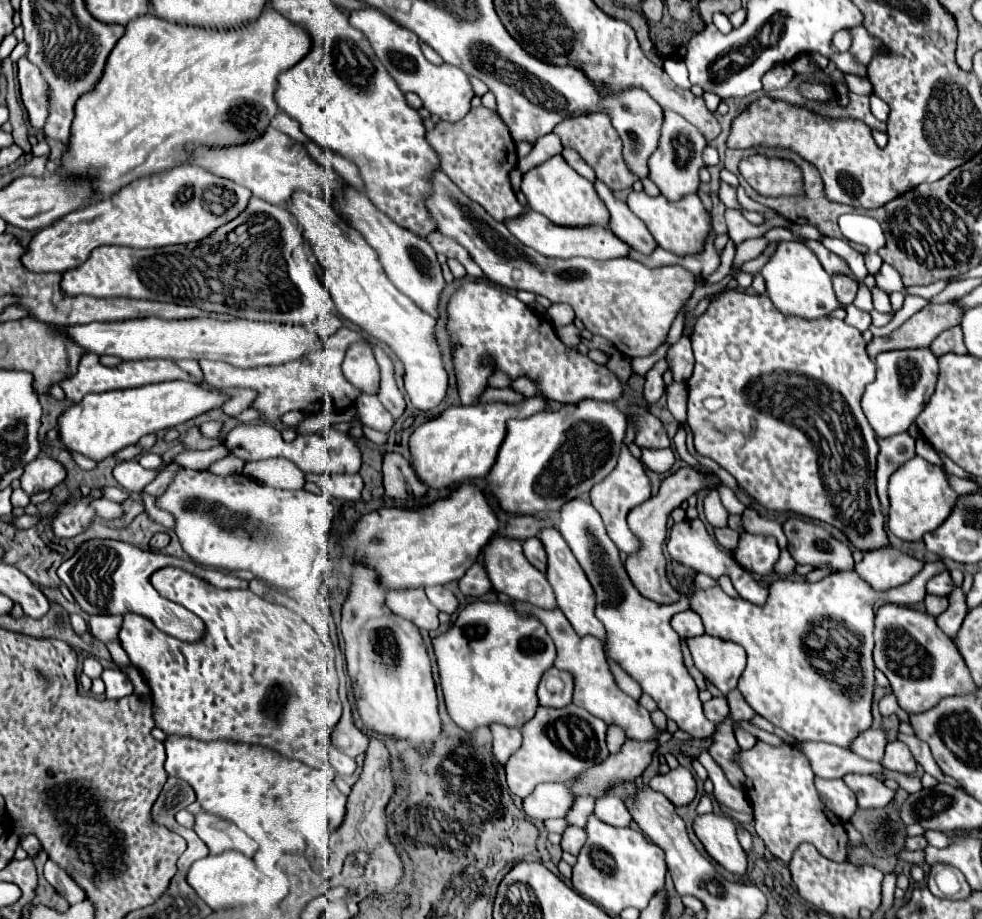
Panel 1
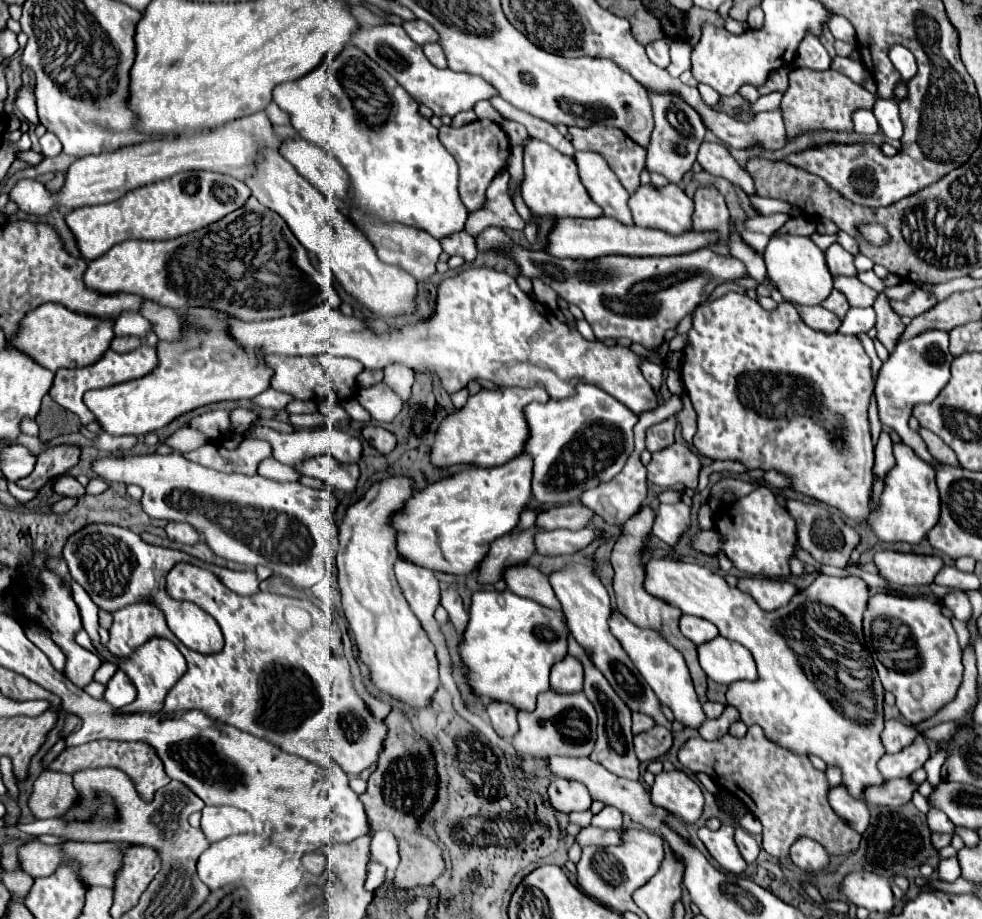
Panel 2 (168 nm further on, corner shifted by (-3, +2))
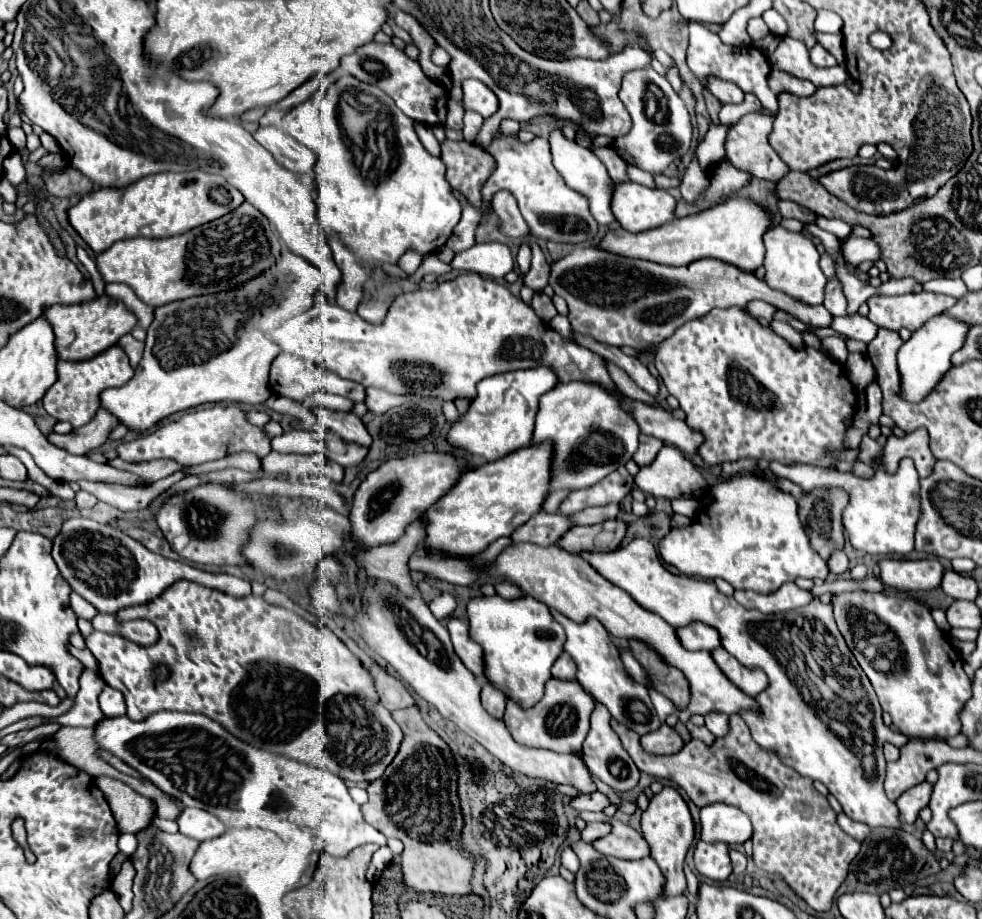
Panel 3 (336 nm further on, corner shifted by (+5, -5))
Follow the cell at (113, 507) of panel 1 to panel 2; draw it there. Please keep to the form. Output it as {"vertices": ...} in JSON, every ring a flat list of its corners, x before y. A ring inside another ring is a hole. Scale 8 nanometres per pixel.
{"vertices":[[62,475,56,479,54,491,62,497,82,497,86,493,86,489,74,477,68,477,68,475]]}

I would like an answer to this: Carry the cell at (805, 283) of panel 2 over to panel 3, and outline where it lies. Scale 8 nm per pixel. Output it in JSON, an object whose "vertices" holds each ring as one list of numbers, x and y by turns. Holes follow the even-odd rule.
{"vertices":[[774,226,764,234,764,246,766,246,766,282,770,288,780,290,796,300,802,300,806,304,822,304,824,300,824,288,826,288,826,276,822,274,818,266,818,250,810,236,802,232,790,232,782,226]]}

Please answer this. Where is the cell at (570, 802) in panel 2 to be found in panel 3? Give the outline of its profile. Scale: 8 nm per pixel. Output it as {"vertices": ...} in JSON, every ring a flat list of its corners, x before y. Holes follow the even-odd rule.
{"vertices":[[592,792,592,794,582,794,572,800,572,806,576,810,592,810,592,812,602,812,606,806,610,806,610,798,602,792]]}

